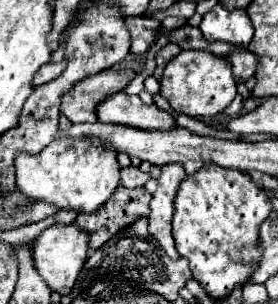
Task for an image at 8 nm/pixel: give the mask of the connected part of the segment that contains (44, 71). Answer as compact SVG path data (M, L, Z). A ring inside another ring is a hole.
M66 58L62 62L48 62L44 64L38 72L36 72L36 78L34 78L34 86L40 86L40 84L46 84L54 78L58 78L62 72L66 70Z

